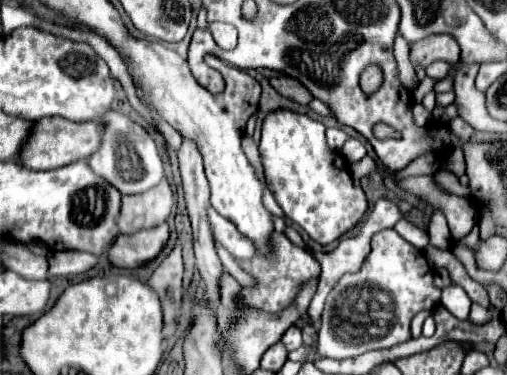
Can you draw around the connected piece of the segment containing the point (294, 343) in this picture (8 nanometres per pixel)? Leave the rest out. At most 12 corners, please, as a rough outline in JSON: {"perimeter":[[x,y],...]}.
{"perimeter":[[297,326],[283,334],[281,342],[289,352],[303,344]]}

